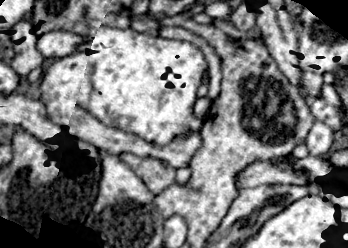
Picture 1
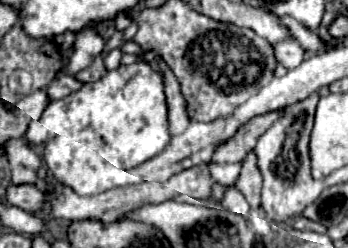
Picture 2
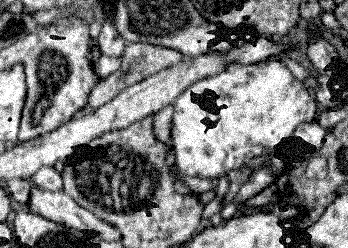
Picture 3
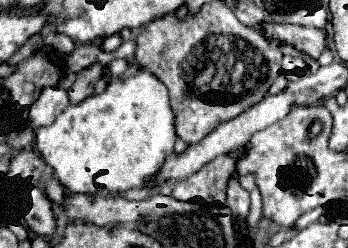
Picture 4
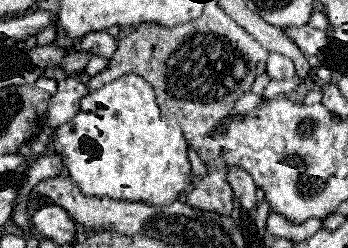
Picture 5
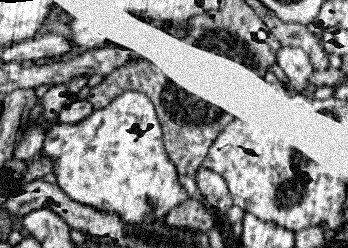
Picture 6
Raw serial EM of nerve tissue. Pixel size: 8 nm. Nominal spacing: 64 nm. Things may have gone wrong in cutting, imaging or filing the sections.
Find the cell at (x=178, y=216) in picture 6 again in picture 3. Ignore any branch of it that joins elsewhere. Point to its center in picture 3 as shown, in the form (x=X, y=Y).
(x=139, y=59)

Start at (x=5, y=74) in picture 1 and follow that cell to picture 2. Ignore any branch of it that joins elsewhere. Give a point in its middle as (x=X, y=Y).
(x=30, y=197)

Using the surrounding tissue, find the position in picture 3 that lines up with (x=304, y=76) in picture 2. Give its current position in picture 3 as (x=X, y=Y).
(x=32, y=160)

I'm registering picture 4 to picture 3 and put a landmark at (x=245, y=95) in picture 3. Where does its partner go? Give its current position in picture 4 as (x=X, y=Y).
(x=104, y=156)

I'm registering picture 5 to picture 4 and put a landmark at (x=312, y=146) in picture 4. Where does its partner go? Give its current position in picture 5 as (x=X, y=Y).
(x=301, y=142)

